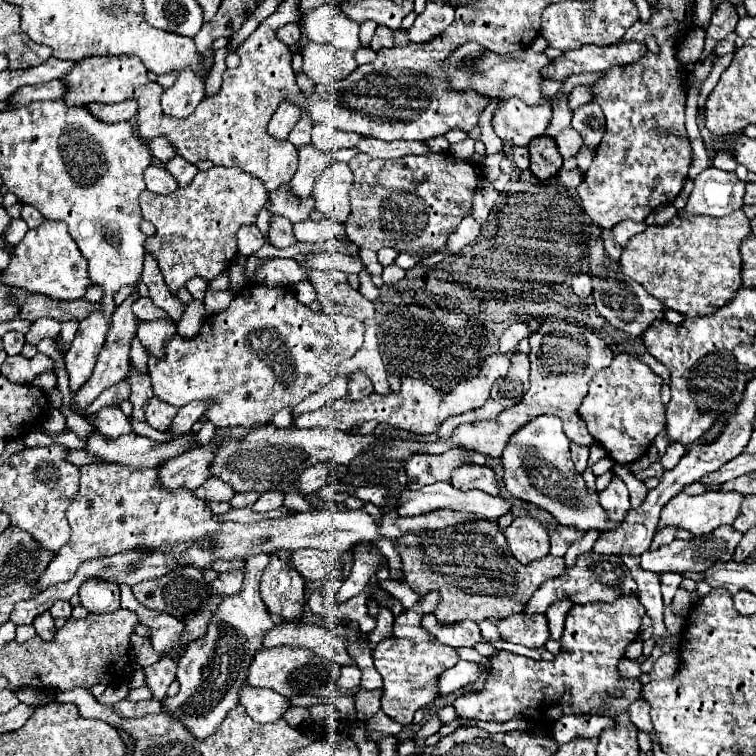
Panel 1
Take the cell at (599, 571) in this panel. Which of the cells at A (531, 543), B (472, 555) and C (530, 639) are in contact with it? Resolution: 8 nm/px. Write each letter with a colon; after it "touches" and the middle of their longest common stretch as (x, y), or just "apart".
A: apart
B: touches (539, 587)
C: touches (532, 613)

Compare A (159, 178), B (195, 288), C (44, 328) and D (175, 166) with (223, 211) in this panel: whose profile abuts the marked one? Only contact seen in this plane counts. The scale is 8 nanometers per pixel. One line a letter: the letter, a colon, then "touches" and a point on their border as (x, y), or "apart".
A: touches (162, 193)
B: touches (194, 277)
C: apart
D: touches (190, 181)

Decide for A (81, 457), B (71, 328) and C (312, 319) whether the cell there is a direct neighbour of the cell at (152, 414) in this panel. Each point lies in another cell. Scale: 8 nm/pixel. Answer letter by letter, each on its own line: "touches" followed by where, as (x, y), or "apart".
A: apart
B: apart
C: touches (166, 401)

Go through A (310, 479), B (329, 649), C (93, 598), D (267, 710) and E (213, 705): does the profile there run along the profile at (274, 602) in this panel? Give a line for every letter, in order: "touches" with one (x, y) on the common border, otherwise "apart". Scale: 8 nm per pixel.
A: apart
B: touches (288, 622)
C: apart
D: apart
E: touches (259, 590)

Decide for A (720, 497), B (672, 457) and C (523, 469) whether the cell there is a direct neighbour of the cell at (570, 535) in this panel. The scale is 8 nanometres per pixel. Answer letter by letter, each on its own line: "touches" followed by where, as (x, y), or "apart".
A: apart
B: apart
C: touches (572, 527)

